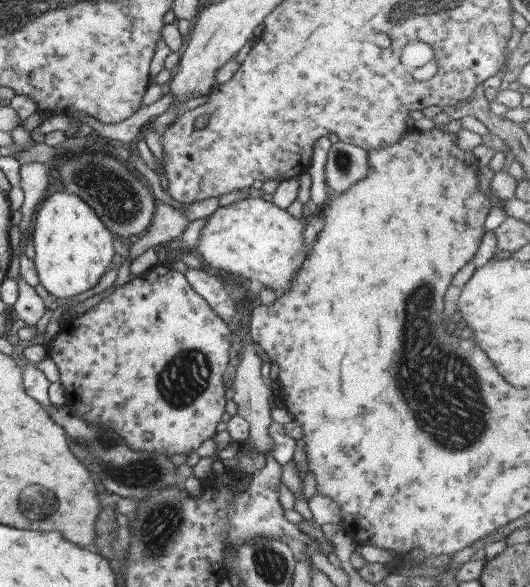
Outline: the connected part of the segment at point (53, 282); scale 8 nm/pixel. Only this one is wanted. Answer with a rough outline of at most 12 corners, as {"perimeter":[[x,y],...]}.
{"perimeter":[[78,196],[38,205],[41,288],[74,298],[96,286],[114,239]]}

